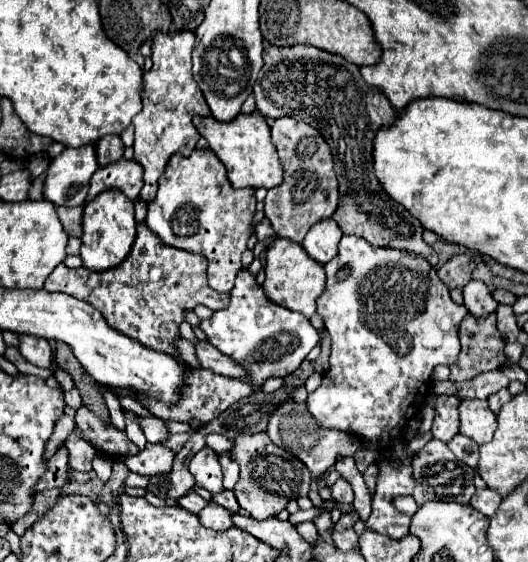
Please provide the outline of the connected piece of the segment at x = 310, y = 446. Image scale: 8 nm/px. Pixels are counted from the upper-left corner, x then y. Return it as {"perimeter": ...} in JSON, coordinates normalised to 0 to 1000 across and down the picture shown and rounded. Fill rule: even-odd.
{"perimeter":[[[542,714],[538,721],[530,721],[515,735],[515,746],[508,749],[504,767],[523,792],[530,792],[534,799],[545,799],[553,810],[568,813],[583,827],[595,852],[602,845],[617,842],[621,831],[629,831],[636,824],[640,810],[670,810],[674,799],[682,795],[682,785],[663,770],[644,770],[644,767],[633,767],[633,763],[606,763],[598,756],[598,749],[591,746],[591,738],[583,735],[580,717],[564,721],[557,714]]]}

